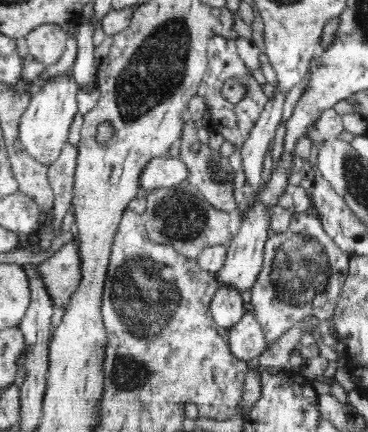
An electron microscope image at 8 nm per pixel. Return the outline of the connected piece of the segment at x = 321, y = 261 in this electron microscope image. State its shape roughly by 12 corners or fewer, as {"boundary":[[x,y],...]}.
{"boundary":[[314,208],[265,242],[251,305],[265,349],[329,320],[351,256]]}

